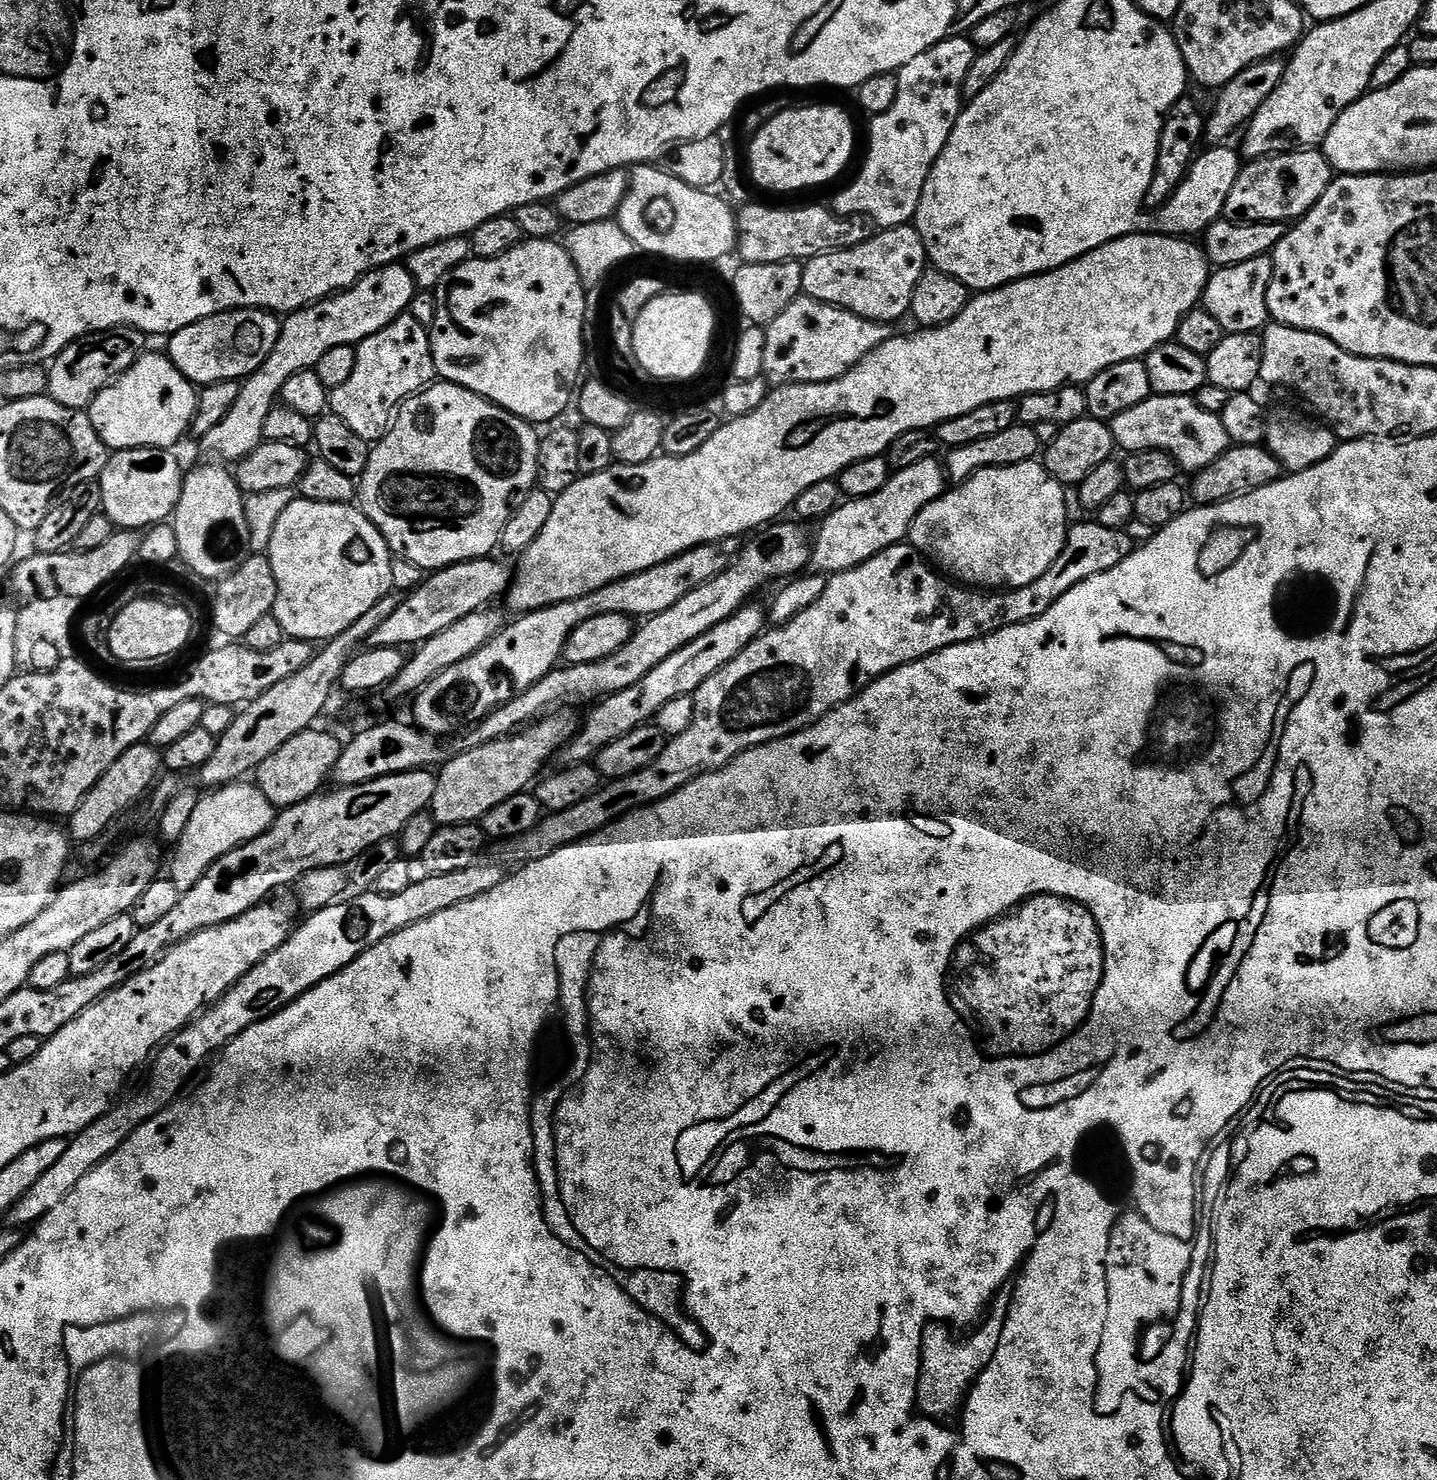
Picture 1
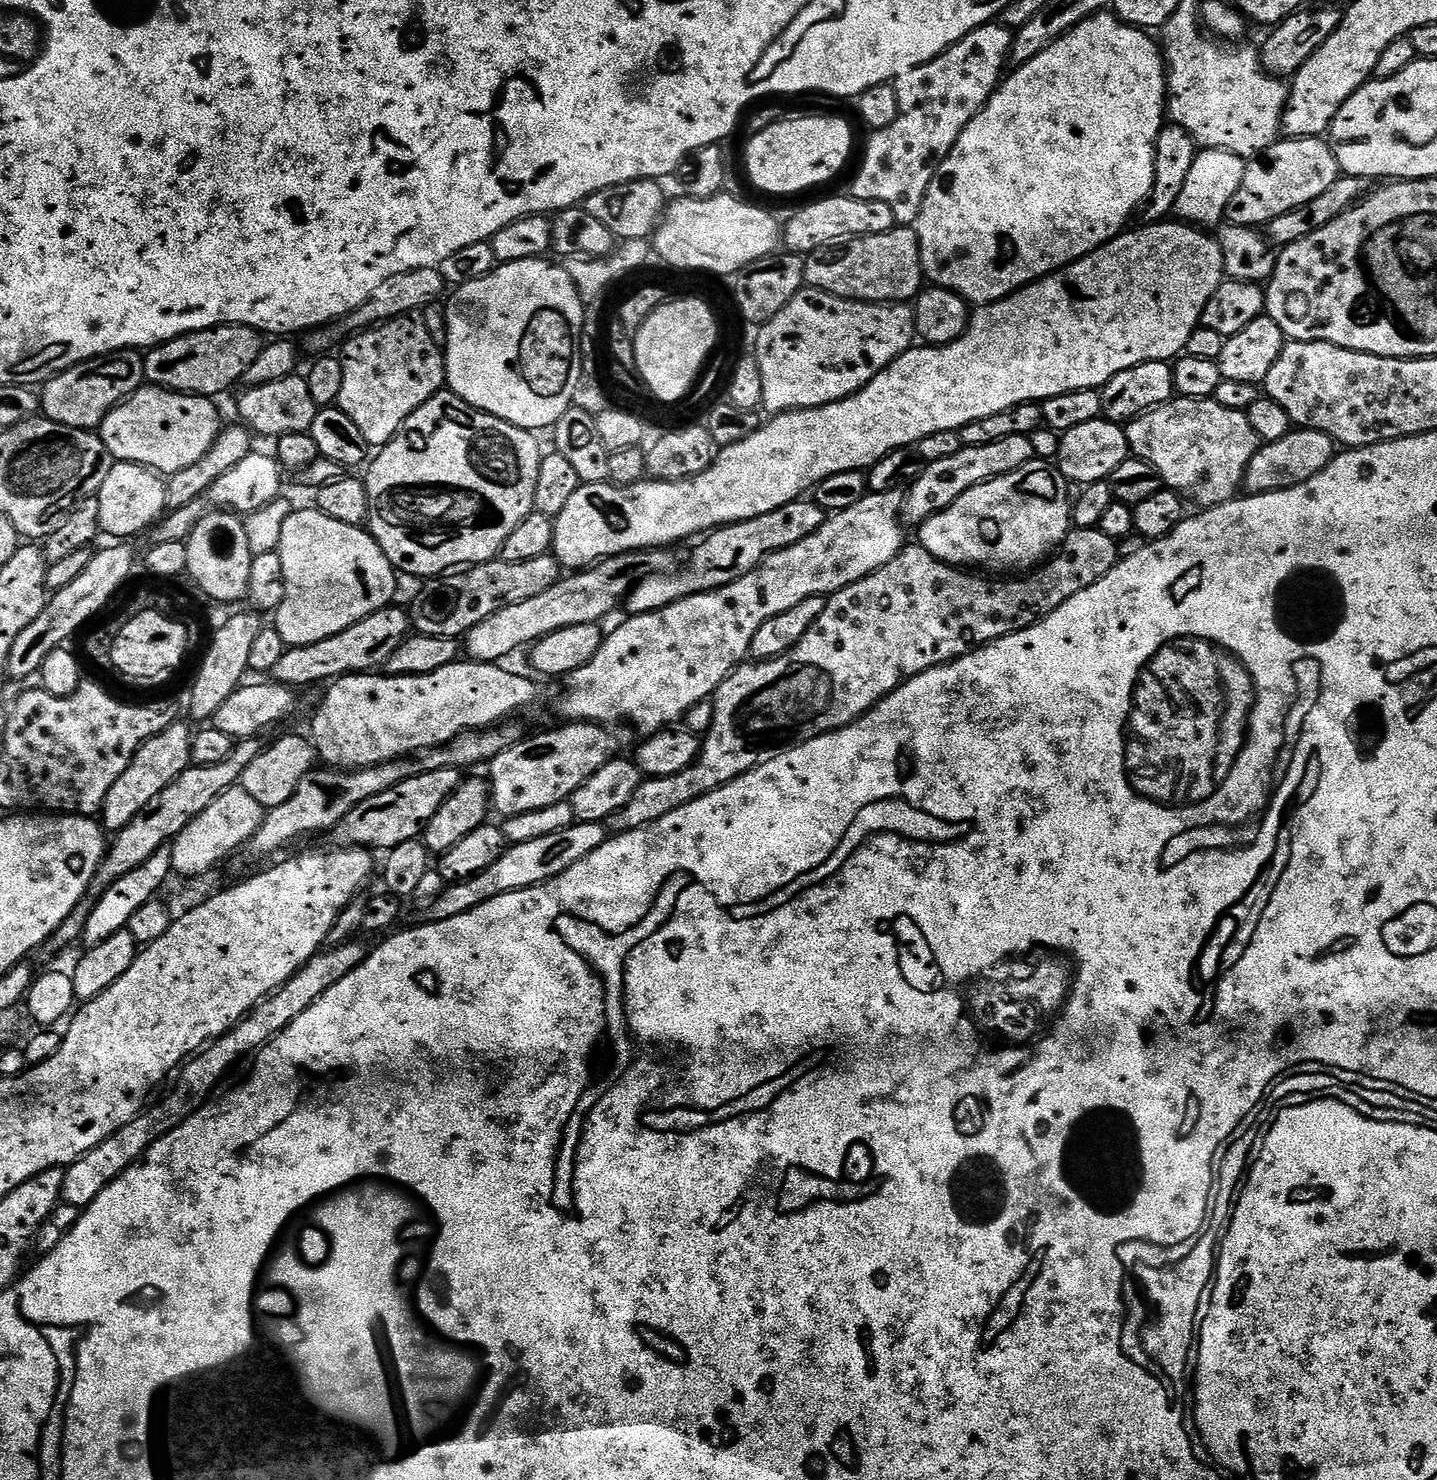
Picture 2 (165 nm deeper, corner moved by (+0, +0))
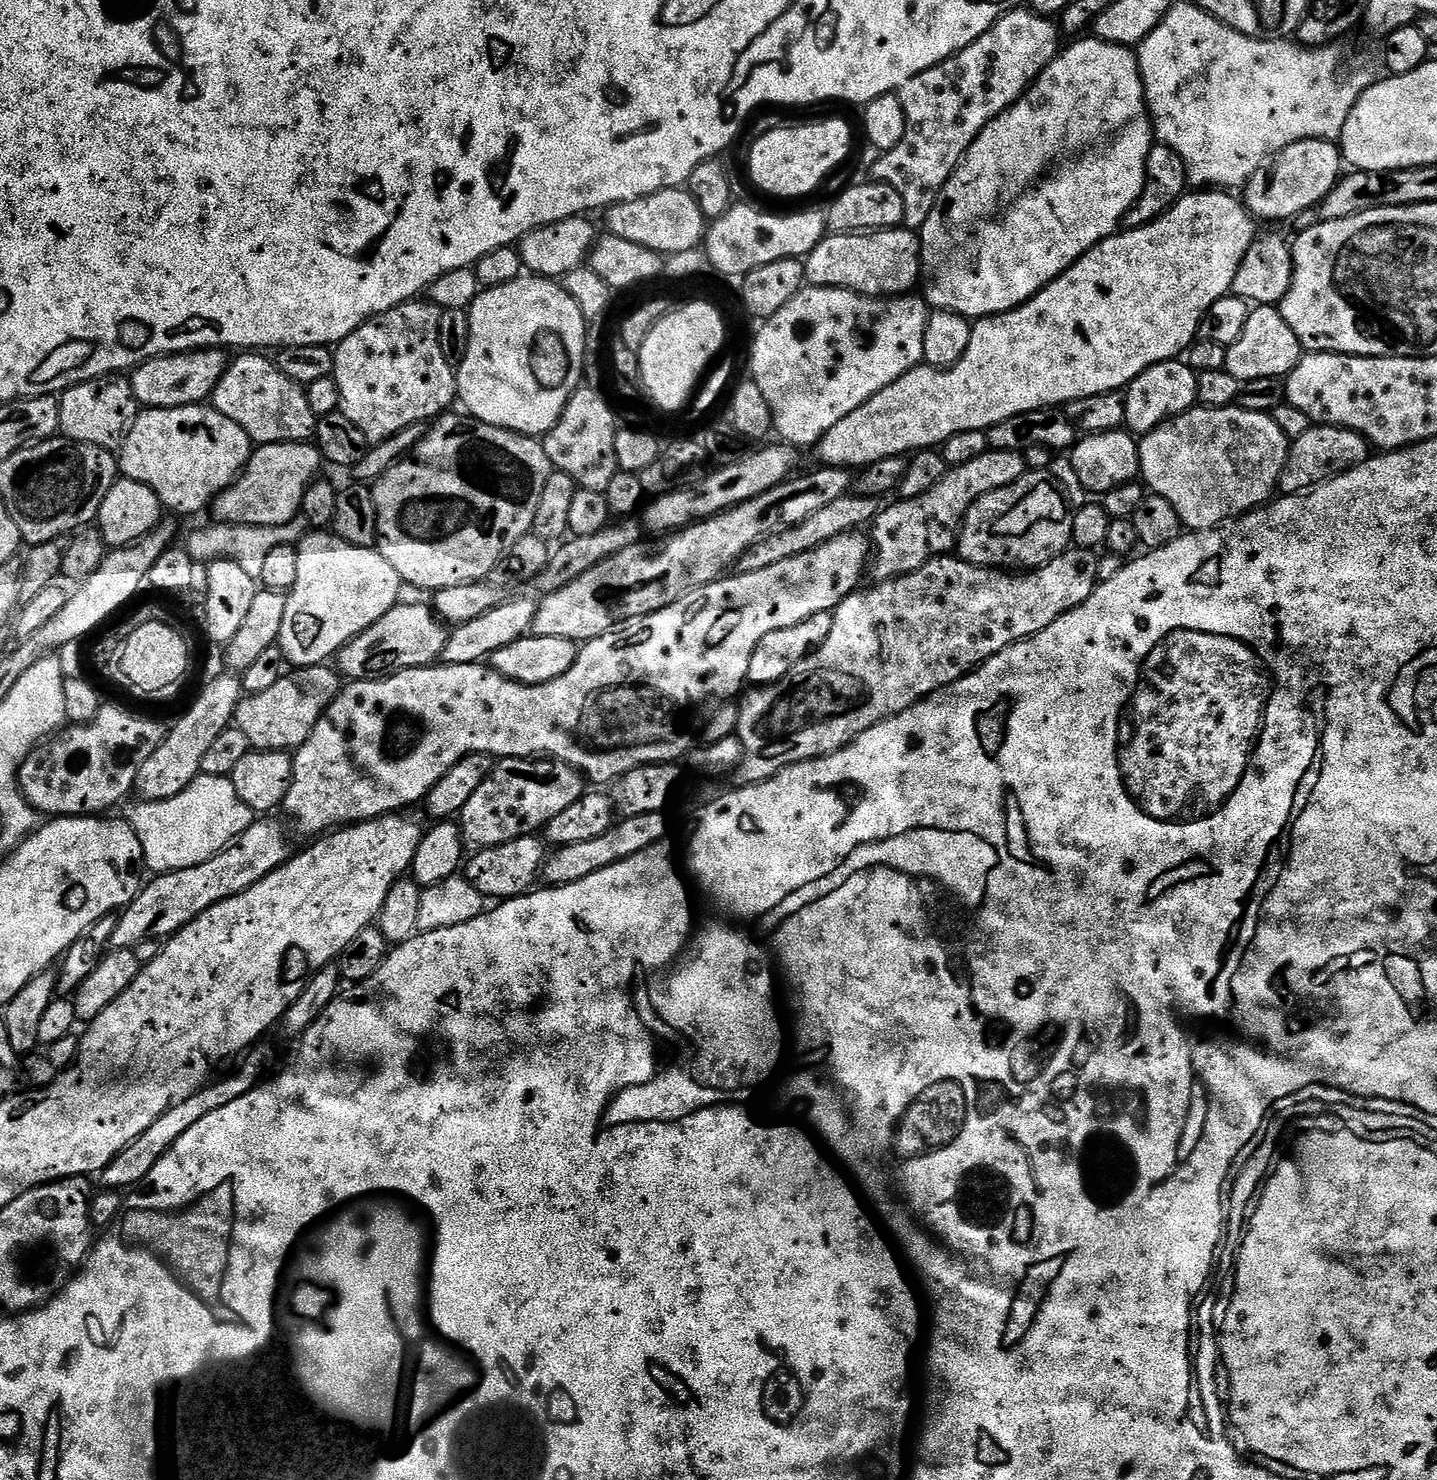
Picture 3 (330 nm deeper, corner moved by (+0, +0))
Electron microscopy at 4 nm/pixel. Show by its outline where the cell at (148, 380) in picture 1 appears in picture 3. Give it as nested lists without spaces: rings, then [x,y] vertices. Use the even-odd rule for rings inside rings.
[[[214,407],[144,408],[124,433],[118,448],[118,468],[127,479],[150,486],[167,511],[192,516],[203,508],[205,511],[218,493],[234,483],[253,451],[246,430]]]

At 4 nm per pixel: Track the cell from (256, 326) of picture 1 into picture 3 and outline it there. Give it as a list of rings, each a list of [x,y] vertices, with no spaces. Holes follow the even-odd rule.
[[[198,348],[195,352],[171,352],[168,356],[155,356],[131,369],[130,379],[134,398],[137,405],[144,408],[177,408],[191,404],[204,404],[211,397],[218,382],[224,377],[229,363],[229,353],[222,348]]]

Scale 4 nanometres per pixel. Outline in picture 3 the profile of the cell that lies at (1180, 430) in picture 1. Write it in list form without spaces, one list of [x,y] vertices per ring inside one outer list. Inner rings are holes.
[[[1197,406],[1191,408],[1189,412],[1184,412],[1176,416],[1173,420],[1167,420],[1154,430],[1150,430],[1144,436],[1139,437],[1140,446],[1140,476],[1146,485],[1149,493],[1166,498],[1174,510],[1178,510],[1178,518],[1181,525],[1188,530],[1203,530],[1205,528],[1219,528],[1222,524],[1227,524],[1230,520],[1235,520],[1238,516],[1243,516],[1245,512],[1251,512],[1253,508],[1259,508],[1273,499],[1280,483],[1280,475],[1284,469],[1290,441],[1282,430],[1278,430],[1278,424],[1274,422],[1272,415],[1266,412],[1251,412],[1239,406],[1231,408],[1205,408]]]

